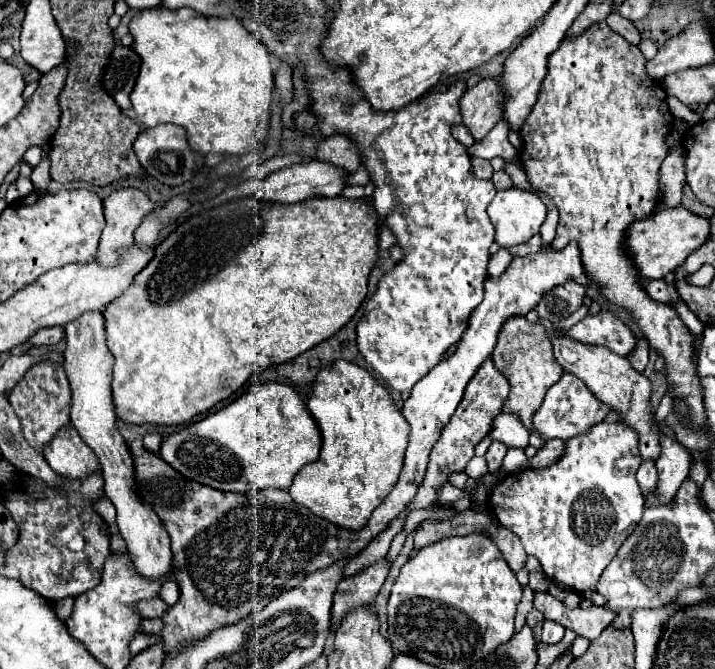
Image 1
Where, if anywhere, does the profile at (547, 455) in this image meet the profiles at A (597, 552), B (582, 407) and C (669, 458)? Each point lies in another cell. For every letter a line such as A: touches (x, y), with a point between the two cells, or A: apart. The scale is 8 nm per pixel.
A: touches (551, 463)
B: touches (555, 438)
C: apart

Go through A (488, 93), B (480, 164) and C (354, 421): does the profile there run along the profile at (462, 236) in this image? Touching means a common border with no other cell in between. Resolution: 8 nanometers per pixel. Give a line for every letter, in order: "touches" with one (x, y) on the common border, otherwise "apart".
A: touches (457, 105)
B: touches (474, 174)
C: touches (377, 377)

